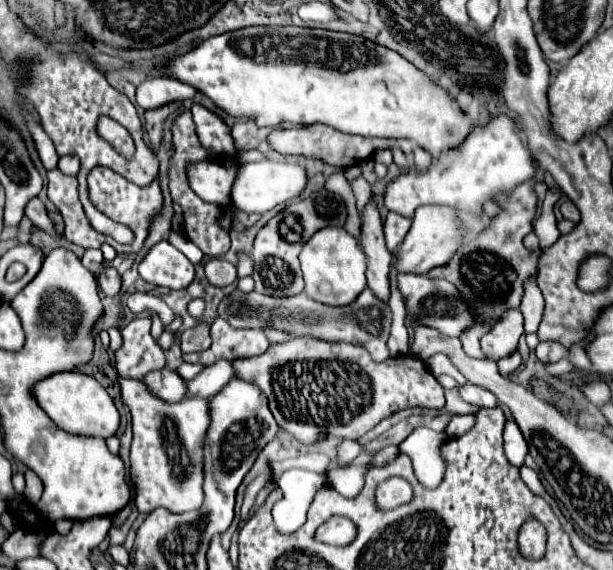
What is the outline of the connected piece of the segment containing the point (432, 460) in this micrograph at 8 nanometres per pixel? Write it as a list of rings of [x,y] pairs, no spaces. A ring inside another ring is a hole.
[[[416,428],[399,445],[399,451],[410,456],[414,474],[418,482],[426,488],[436,488],[446,472],[446,460],[442,456],[442,446],[446,434],[434,432],[430,428]]]

